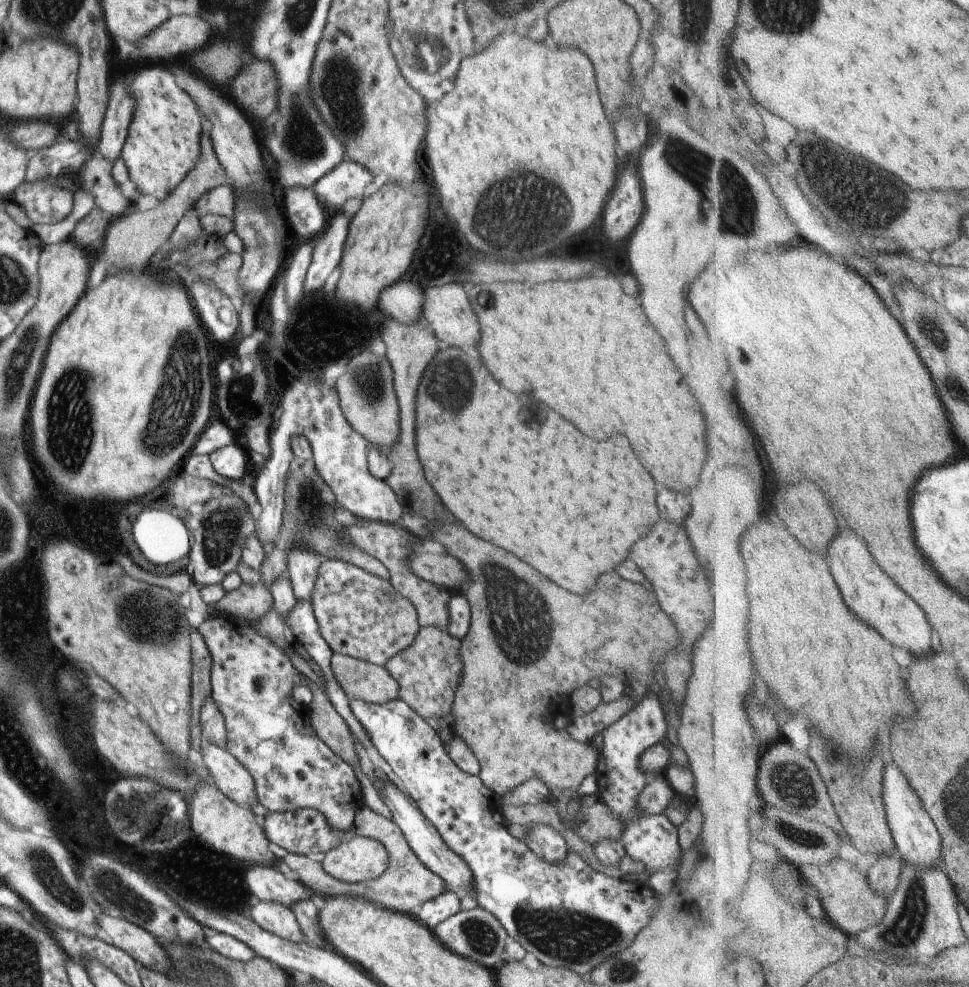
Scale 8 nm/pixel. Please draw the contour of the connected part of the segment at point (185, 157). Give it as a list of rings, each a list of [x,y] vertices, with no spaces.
[[[149,63],[137,67],[128,90],[136,106],[122,148],[122,160],[138,192],[164,200],[198,162],[205,118],[195,100],[160,65]]]

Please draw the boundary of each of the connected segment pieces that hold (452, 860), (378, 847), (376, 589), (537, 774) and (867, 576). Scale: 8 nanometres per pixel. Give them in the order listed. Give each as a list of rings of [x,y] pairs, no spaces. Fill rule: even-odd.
[[[376,775],[376,782],[380,784],[382,798],[384,798],[384,804],[386,804],[388,810],[390,810],[390,814],[392,814],[392,820],[400,827],[410,848],[424,863],[424,866],[444,880],[446,891],[460,887],[469,892],[469,895],[474,894],[474,892],[472,892],[472,870],[468,868],[468,864],[466,864],[456,852],[452,852],[452,850],[446,846],[446,842],[442,840],[442,836],[438,834],[434,824],[427,820],[417,805],[407,794],[404,794],[393,781],[386,782],[386,780],[382,780],[380,776]]]
[[[356,833],[352,840],[344,840],[320,856],[320,861],[322,868],[338,880],[368,882],[388,870],[390,856],[382,843]]]
[[[344,560],[321,561],[310,600],[320,634],[333,652],[376,666],[384,667],[392,656],[406,650],[421,628],[414,606],[389,580],[382,580]]]
[[[448,514],[448,522],[446,524],[438,524],[432,534],[430,534],[432,540],[436,540],[446,548],[448,555],[456,556],[466,566],[466,570],[470,570],[470,580],[468,584],[461,588],[460,594],[462,594],[470,605],[470,630],[468,634],[461,639],[460,658],[462,658],[462,665],[464,666],[464,672],[462,672],[462,678],[460,678],[460,686],[456,690],[456,698],[454,698],[454,704],[452,704],[452,716],[454,716],[454,730],[455,736],[460,736],[476,754],[476,758],[480,762],[480,774],[479,777],[484,781],[484,784],[500,795],[501,797],[510,792],[512,788],[516,788],[518,784],[530,780],[530,778],[540,778],[549,790],[556,789],[579,789],[582,780],[586,778],[587,774],[595,774],[597,771],[597,764],[599,756],[593,749],[591,744],[578,743],[574,738],[570,738],[567,728],[556,728],[556,718],[560,714],[560,720],[562,724],[568,722],[568,714],[566,714],[566,704],[560,704],[556,700],[570,700],[570,692],[576,690],[577,687],[586,685],[592,677],[598,679],[602,674],[616,674],[622,678],[624,685],[626,684],[626,678],[628,676],[628,682],[630,680],[640,680],[644,686],[649,688],[652,686],[652,682],[648,680],[650,678],[650,672],[660,664],[662,660],[662,654],[676,642],[676,628],[674,624],[668,620],[668,616],[662,612],[662,608],[656,604],[656,592],[654,592],[651,585],[648,583],[635,583],[628,582],[628,580],[620,580],[620,578],[614,578],[610,574],[602,574],[598,580],[596,580],[596,588],[590,592],[592,596],[588,598],[586,594],[570,594],[568,590],[562,590],[558,588],[554,582],[550,582],[546,576],[542,576],[540,572],[536,572],[532,566],[524,564],[522,560],[518,560],[516,556],[504,552],[502,548],[496,548],[494,544],[488,544],[476,536],[472,536],[470,532],[466,532],[466,528],[458,526],[456,520]],[[646,658],[646,670],[638,670],[638,666],[642,664],[642,660]]]
[[[840,530],[830,544],[830,564],[848,606],[876,628],[894,646],[910,646],[916,654],[928,652],[932,648],[932,624],[920,604],[914,602],[904,588],[900,588],[894,578],[876,562],[868,542],[856,530]]]

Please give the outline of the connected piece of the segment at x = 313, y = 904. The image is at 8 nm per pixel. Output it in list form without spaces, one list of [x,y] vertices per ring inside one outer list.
[[[314,893],[312,898],[302,900],[296,906],[292,906],[292,912],[296,916],[308,942],[312,943],[316,948],[324,948],[328,952],[335,952],[334,948],[326,942],[324,932],[322,932],[322,928],[318,924],[318,914],[324,908],[324,904],[326,904],[325,899]]]

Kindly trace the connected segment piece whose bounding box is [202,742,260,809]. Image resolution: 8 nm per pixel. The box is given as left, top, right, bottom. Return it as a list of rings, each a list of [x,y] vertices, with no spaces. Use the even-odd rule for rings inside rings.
[[[206,742],[202,757],[207,766],[205,771],[212,776],[212,784],[238,806],[251,809],[259,803],[254,778],[229,751]]]

